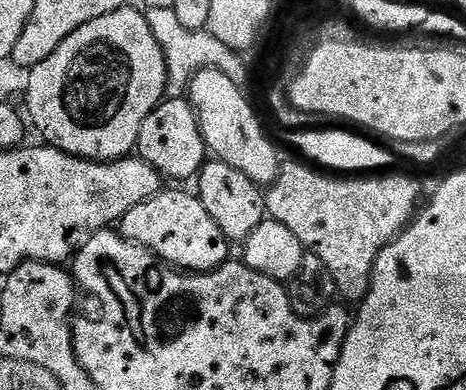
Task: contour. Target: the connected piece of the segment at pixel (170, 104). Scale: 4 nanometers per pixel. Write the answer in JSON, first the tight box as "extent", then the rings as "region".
{"extent":[136,97,210,184],"region":[[[165,97],[157,104],[154,112],[142,120],[136,150],[143,162],[154,167],[165,179],[173,178],[176,184],[184,184],[187,178],[195,179],[210,154],[200,131],[200,121],[196,119],[196,110],[187,97]]]}

